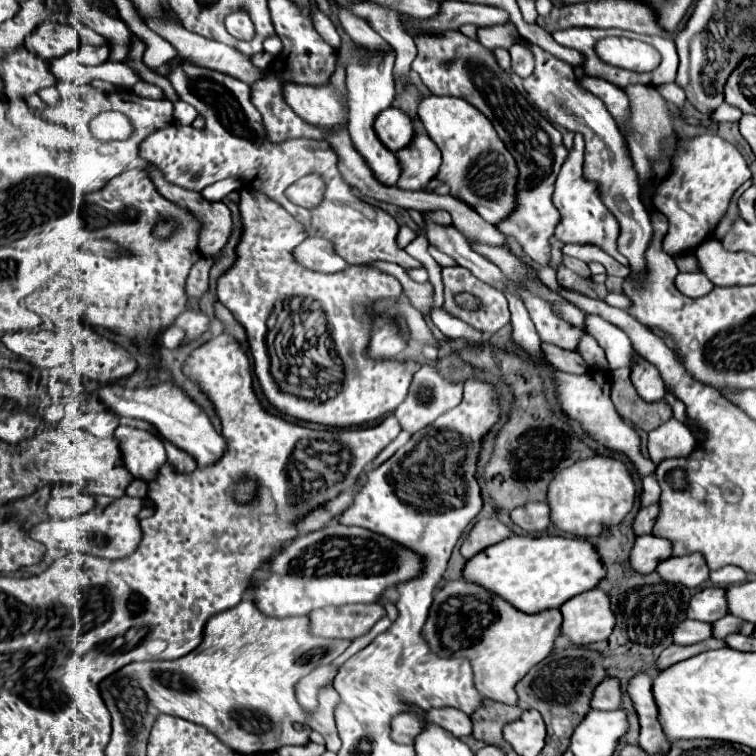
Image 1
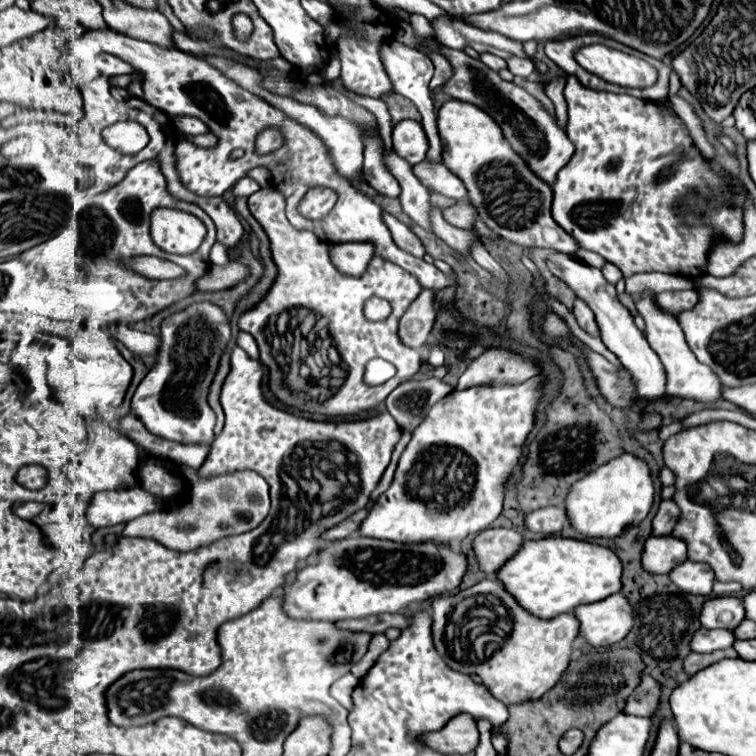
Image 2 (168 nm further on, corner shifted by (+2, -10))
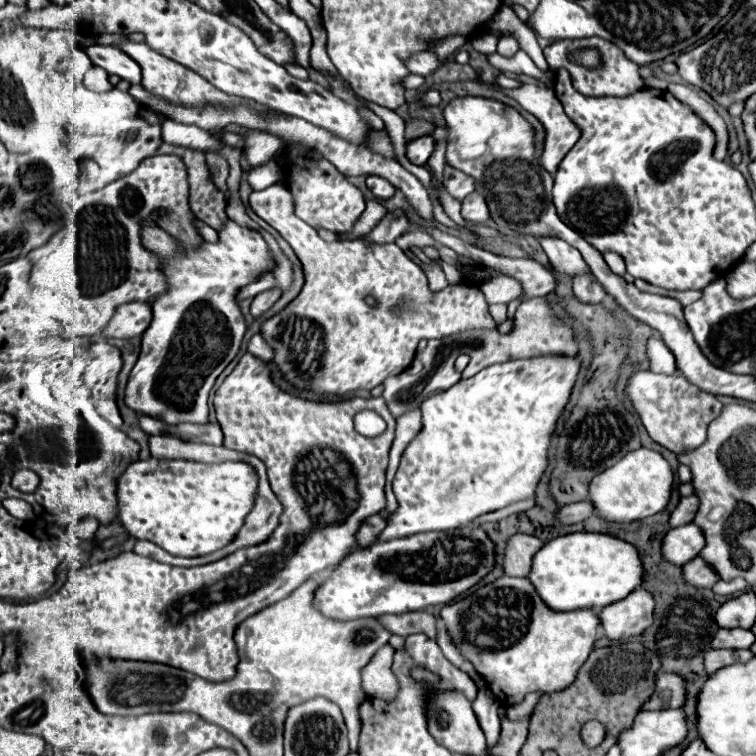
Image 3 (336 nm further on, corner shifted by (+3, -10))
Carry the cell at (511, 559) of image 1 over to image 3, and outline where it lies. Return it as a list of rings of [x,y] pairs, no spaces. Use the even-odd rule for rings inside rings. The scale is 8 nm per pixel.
[[[574,532],[566,536],[558,536],[544,544],[544,548],[534,556],[534,566],[530,572],[530,582],[542,596],[542,600],[554,610],[576,610],[576,608],[604,608],[608,604],[620,602],[632,590],[642,584],[644,566],[640,564],[640,554],[636,546],[600,532]]]

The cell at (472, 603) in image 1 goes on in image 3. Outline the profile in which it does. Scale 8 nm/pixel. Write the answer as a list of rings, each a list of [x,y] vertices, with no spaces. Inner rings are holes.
[[[502,576],[492,584],[478,588],[472,596],[446,604],[442,608],[442,620],[462,654],[474,664],[476,672],[486,680],[488,688],[496,696],[498,704],[508,708],[520,704],[528,692],[542,690],[546,694],[558,692],[576,680],[576,672],[588,660],[598,634],[598,614],[594,608],[582,608],[572,612],[556,612],[540,600],[538,592],[532,588],[528,578]]]

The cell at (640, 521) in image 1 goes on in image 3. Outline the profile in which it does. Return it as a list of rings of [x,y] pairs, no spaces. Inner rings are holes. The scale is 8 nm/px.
[[[692,494],[688,498],[682,498],[680,504],[676,506],[676,510],[670,516],[670,526],[676,528],[676,526],[692,522],[694,516],[696,516],[696,512],[698,512],[698,506],[700,506],[700,500],[698,500],[696,494]]]

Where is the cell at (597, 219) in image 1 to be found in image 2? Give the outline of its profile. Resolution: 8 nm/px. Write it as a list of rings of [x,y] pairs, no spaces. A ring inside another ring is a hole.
[[[567,76],[565,100],[569,106],[567,136],[575,146],[575,154],[557,176],[551,214],[553,220],[557,220],[557,224],[577,240],[579,248],[601,254],[607,262],[615,264],[623,276],[643,272],[669,272],[695,280],[703,272],[701,268],[705,266],[705,256],[713,244],[713,236],[729,236],[729,240],[741,240],[743,196],[739,192],[733,196],[731,206],[717,208],[703,220],[697,220],[691,214],[683,214],[679,210],[679,202],[687,192],[713,196],[721,190],[717,176],[713,176],[713,170],[705,164],[703,154],[695,148],[685,124],[679,118],[661,114],[657,110],[657,104],[649,100],[633,98],[629,94],[589,90],[581,86],[575,76]],[[685,142],[691,142],[691,158],[663,158],[663,154],[667,154],[675,144]]]

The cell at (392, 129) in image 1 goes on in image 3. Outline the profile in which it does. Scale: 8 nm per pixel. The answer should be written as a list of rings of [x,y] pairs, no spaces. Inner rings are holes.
[[[422,136],[422,138],[416,138],[412,140],[408,146],[406,146],[406,156],[410,162],[418,164],[418,166],[424,166],[426,160],[432,156],[432,152],[436,150],[436,140],[434,136]]]

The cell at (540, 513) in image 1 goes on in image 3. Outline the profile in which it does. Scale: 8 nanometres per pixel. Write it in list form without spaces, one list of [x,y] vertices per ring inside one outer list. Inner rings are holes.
[[[576,502],[576,504],[566,504],[560,508],[558,512],[558,520],[562,524],[576,524],[576,522],[582,522],[586,518],[590,518],[594,514],[594,508],[592,508],[592,502]]]

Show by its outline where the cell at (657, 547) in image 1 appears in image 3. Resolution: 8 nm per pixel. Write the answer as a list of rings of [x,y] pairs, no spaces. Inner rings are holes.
[[[692,522],[692,524],[684,524],[680,528],[672,528],[666,534],[664,544],[662,544],[662,554],[672,564],[682,566],[688,560],[696,558],[700,554],[700,550],[704,548],[704,544],[706,544],[704,534]]]

